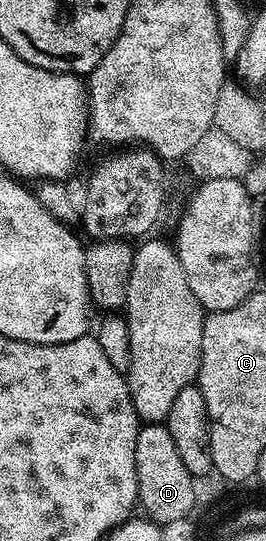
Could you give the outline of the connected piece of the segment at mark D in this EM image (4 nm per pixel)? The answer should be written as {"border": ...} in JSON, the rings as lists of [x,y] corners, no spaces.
{"border":[[[143,423],[140,424],[139,434],[137,435],[137,447],[133,451],[133,459],[137,467],[137,483],[139,484],[138,504],[143,505],[142,512],[150,520],[156,523],[166,523],[173,520],[186,518],[191,512],[190,509],[196,508],[196,502],[193,495],[194,477],[181,463],[181,455],[177,452],[177,447],[173,444],[173,435],[169,435],[166,424],[163,423]]]}

